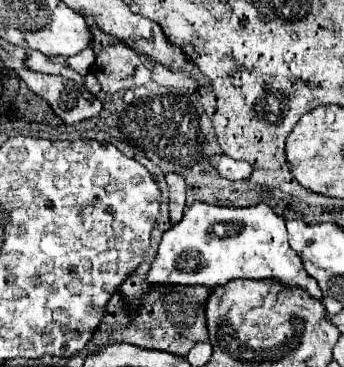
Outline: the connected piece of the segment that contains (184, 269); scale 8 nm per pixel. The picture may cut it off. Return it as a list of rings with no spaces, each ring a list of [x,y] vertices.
[[[194,202],[184,218],[164,232],[158,256],[146,276],[148,284],[202,284],[224,286],[234,278],[278,280],[288,288],[304,288],[312,298],[322,298],[314,278],[308,278],[300,256],[290,248],[284,218],[268,204],[248,208],[224,208]]]

